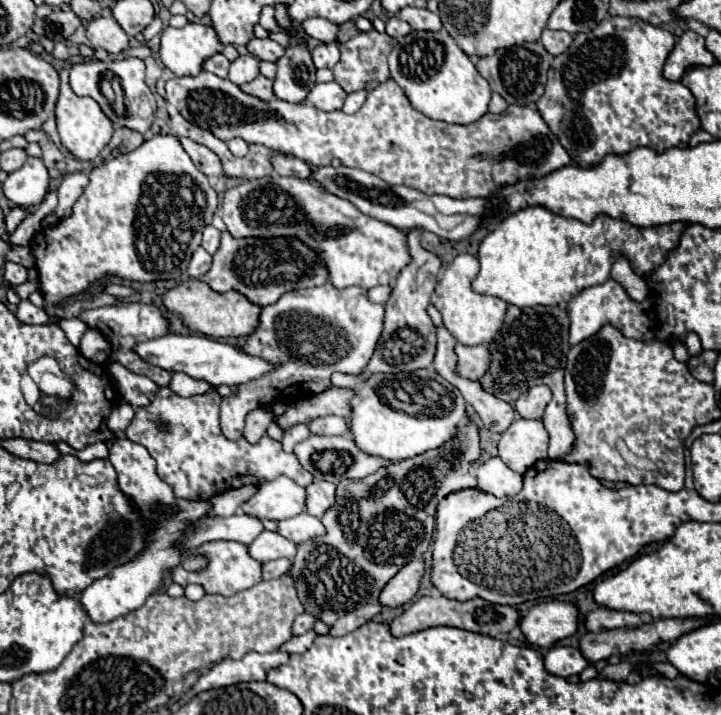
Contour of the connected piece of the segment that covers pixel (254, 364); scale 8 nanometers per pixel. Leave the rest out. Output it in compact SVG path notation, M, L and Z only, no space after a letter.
M165 334L161 338L141 342L135 350L139 352L139 356L143 360L147 360L159 368L173 370L173 372L185 372L187 376L191 376L195 380L209 382L211 386L221 386L221 384L239 386L239 384L251 382L255 378L261 378L263 374L277 368L277 364L271 364L259 356L251 356L247 352L241 352L241 348L237 348L237 346L231 346L227 342L217 342L207 336L197 336L197 334L189 334L189 336Z

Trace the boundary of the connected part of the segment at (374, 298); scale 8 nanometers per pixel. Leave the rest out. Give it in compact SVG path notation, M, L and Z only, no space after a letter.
M375 286L369 290L371 302L377 302L377 304L385 304L389 300L389 294L391 294L391 286Z

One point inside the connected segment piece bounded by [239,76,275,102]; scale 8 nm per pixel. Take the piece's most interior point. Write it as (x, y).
(262, 87)

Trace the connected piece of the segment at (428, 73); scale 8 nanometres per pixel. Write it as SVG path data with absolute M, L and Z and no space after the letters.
M433 32L433 42L425 42L421 58L409 66L401 64L399 48L389 54L389 70L391 78L401 86L411 106L421 114L443 120L449 124L471 124L479 120L487 112L487 104L491 100L491 88L487 80L477 72L469 56L455 44L455 40L447 32Z

